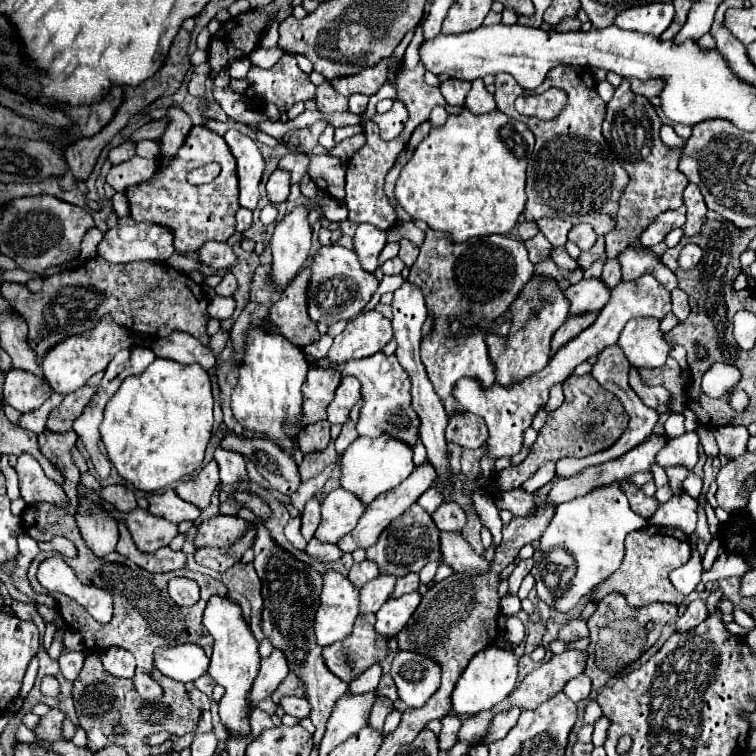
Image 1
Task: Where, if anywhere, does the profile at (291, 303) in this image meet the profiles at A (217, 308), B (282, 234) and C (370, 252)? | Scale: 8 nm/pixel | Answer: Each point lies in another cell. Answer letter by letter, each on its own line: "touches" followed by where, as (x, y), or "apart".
A: apart
B: touches (291, 281)
C: apart

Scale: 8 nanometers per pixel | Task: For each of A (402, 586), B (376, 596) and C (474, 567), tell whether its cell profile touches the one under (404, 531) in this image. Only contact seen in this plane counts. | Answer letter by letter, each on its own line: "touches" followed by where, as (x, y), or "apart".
A: touches (407, 573)
B: touches (388, 574)
C: touches (440, 546)

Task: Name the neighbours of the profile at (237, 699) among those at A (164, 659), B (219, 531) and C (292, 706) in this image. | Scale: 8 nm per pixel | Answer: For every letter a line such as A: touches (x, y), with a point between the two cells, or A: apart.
A: touches (208, 666)
B: apart
C: apart

